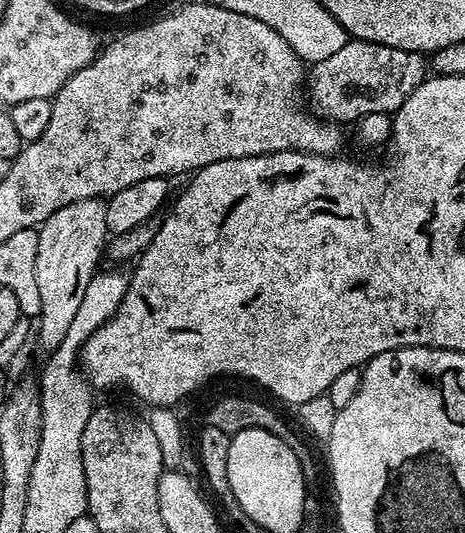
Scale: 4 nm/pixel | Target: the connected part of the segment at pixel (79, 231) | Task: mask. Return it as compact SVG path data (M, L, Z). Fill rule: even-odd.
M100 198L62 206L62 210L54 210L54 214L50 214L50 218L40 225L38 259L34 267L42 297L42 310L38 317L40 344L45 350L58 347L62 338L66 338L66 330L70 330L70 322L78 311L78 305L82 303L86 286L90 286L101 267L100 256L102 260L102 249L109 236L106 203Z

